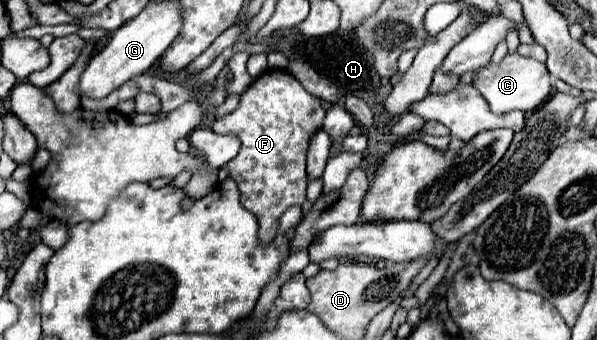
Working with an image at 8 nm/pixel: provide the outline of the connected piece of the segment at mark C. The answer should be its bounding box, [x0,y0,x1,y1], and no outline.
[474,52,552,114]

